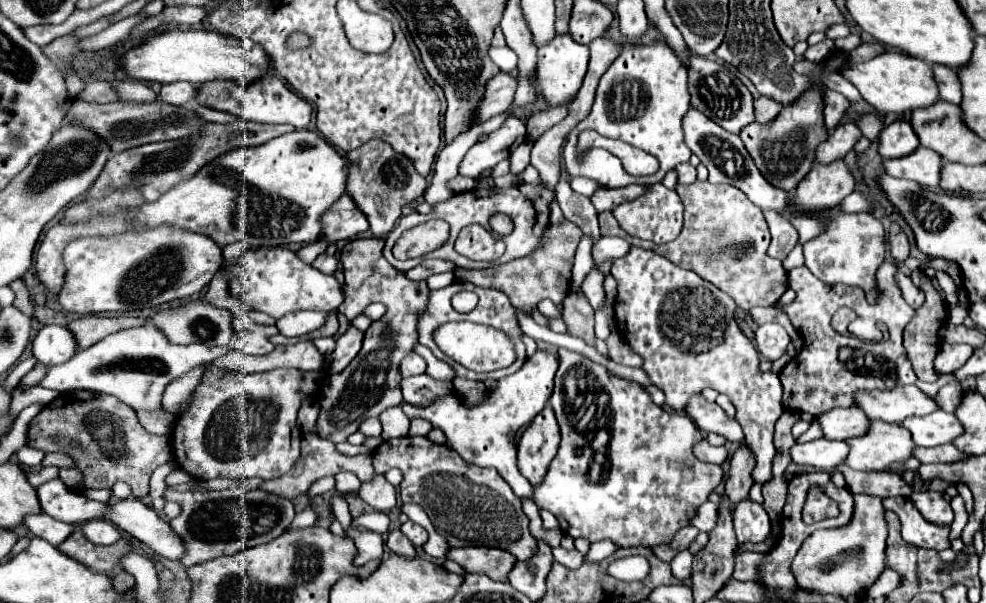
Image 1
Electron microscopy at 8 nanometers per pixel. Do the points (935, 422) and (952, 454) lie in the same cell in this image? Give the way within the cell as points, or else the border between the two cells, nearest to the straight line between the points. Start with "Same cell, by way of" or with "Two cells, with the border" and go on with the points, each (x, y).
Two cells, with the border (915, 446), (935, 447), (938, 445), (948, 443), (953, 444)

